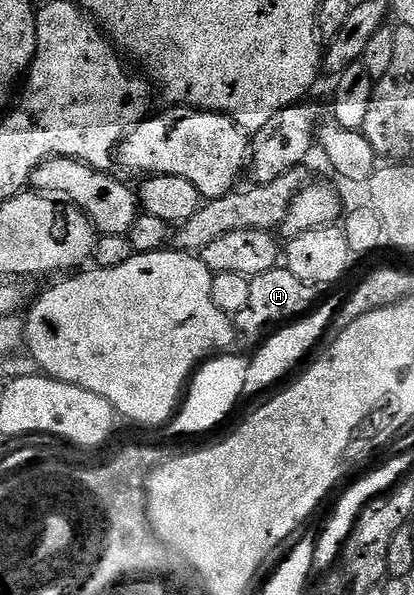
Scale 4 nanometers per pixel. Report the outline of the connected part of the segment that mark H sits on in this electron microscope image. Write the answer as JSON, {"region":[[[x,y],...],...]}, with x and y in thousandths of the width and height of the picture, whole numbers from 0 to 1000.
{"region":[[[686,447],[657,450],[609,466],[601,479],[606,481],[601,504],[592,518],[577,521],[577,528],[568,533],[570,570],[587,583],[601,585],[599,588],[638,578],[652,565],[662,565],[686,548],[727,538],[768,509],[768,486],[713,467],[713,461],[703,461],[703,454]]]}

